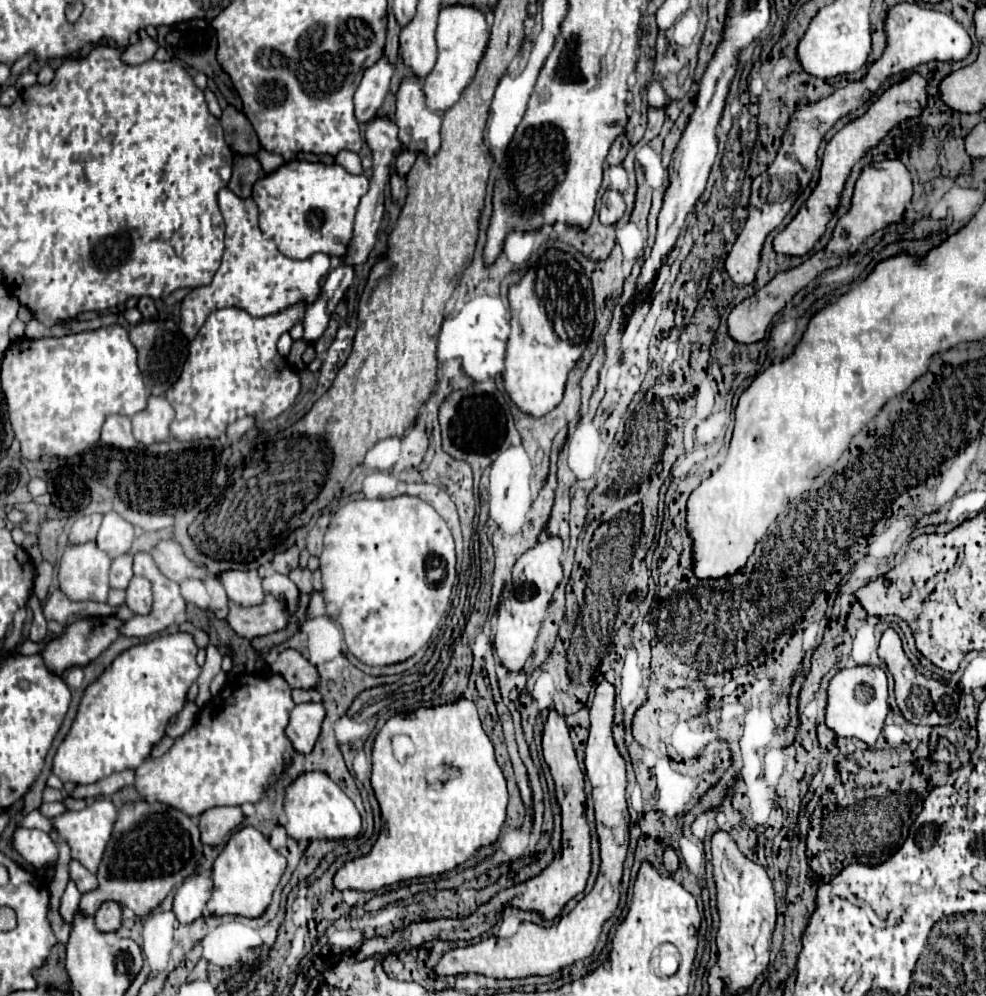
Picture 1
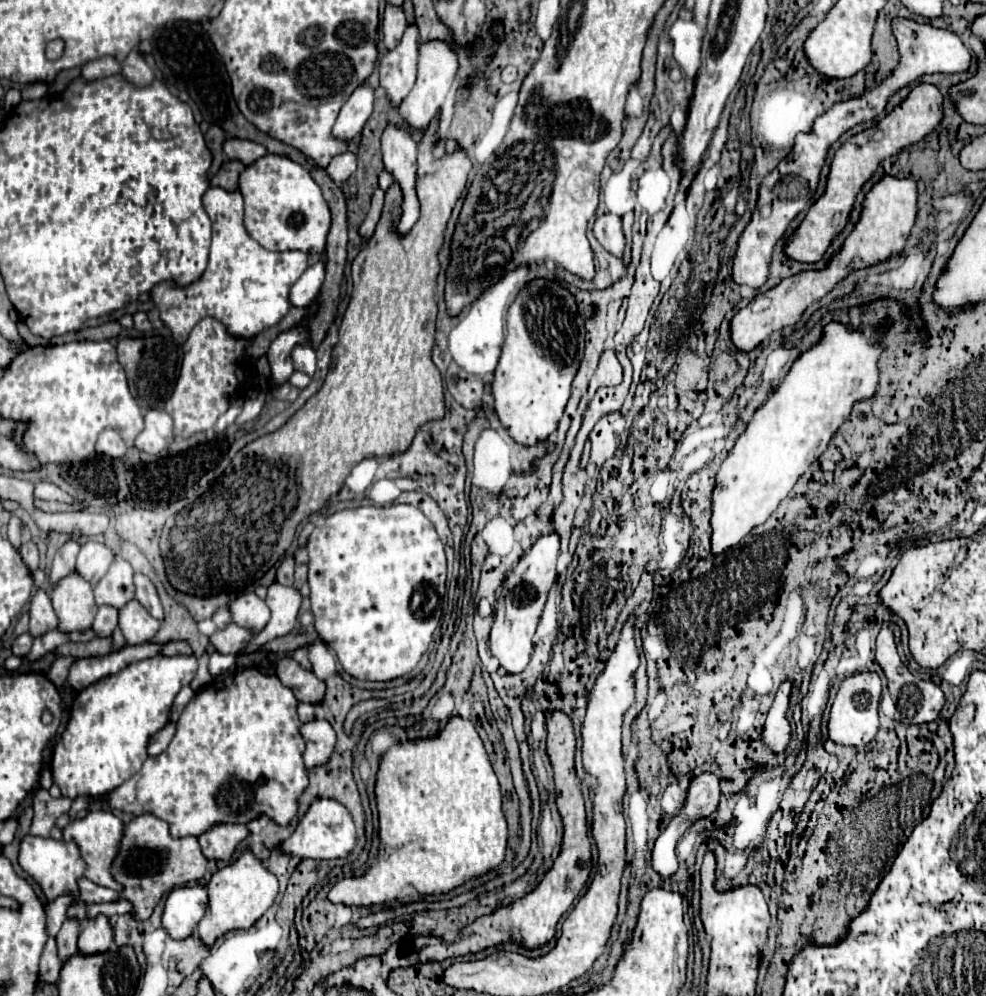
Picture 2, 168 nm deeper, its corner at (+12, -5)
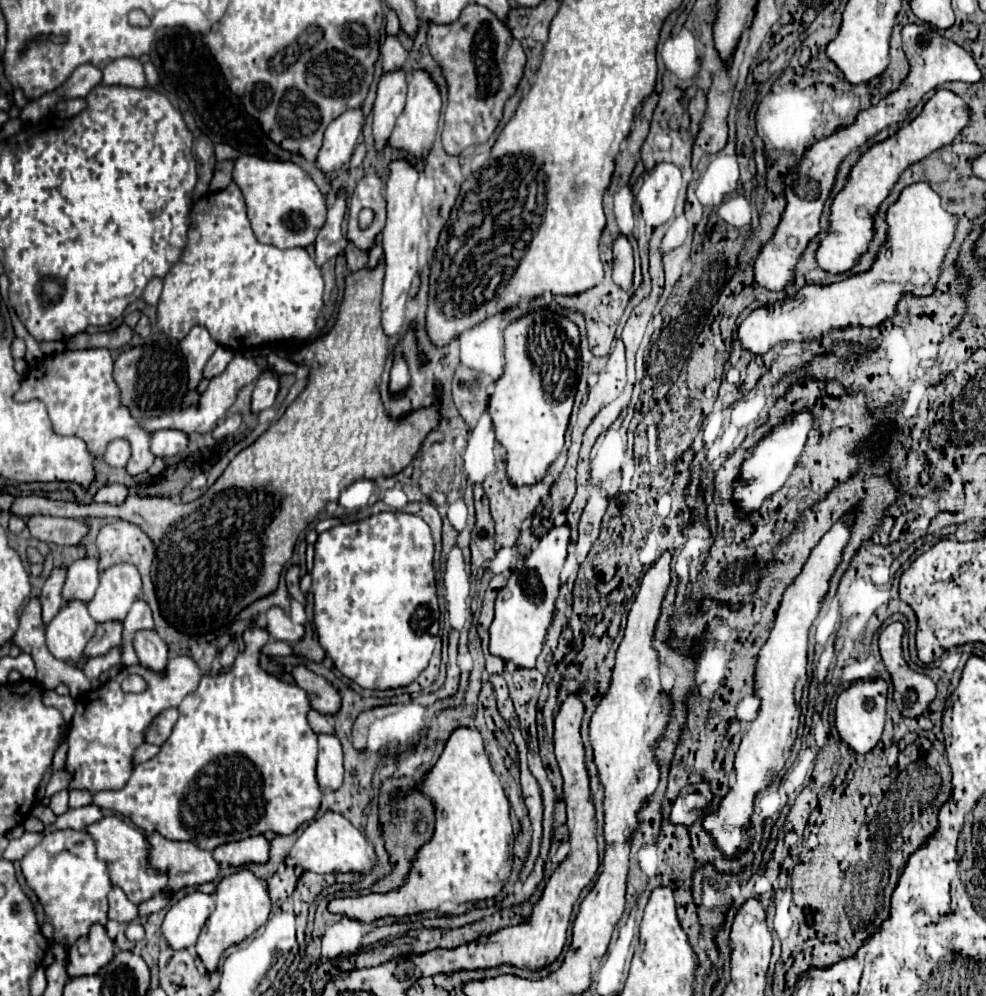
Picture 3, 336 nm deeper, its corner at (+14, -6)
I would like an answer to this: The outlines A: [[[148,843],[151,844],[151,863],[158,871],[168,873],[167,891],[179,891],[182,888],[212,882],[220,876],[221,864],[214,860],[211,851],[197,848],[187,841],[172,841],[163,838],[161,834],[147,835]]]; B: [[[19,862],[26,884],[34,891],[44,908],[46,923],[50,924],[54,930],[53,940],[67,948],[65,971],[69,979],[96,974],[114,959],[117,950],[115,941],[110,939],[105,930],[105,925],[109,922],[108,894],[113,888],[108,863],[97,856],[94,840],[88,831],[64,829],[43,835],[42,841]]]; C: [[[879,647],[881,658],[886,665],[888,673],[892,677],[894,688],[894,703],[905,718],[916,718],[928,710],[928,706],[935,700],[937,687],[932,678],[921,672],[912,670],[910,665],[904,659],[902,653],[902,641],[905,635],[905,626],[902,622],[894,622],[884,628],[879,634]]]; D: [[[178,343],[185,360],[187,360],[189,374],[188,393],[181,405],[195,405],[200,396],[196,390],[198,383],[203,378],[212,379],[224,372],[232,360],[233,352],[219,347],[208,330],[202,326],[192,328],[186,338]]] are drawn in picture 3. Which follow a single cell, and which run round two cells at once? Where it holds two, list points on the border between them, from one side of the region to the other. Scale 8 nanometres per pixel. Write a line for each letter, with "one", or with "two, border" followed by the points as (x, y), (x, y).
A: one
B: two, border (104, 925), (102, 923), (95, 923), (85, 935), (81, 936), (67, 948)
C: one
D: two, border (218, 346), (203, 366), (203, 377)

